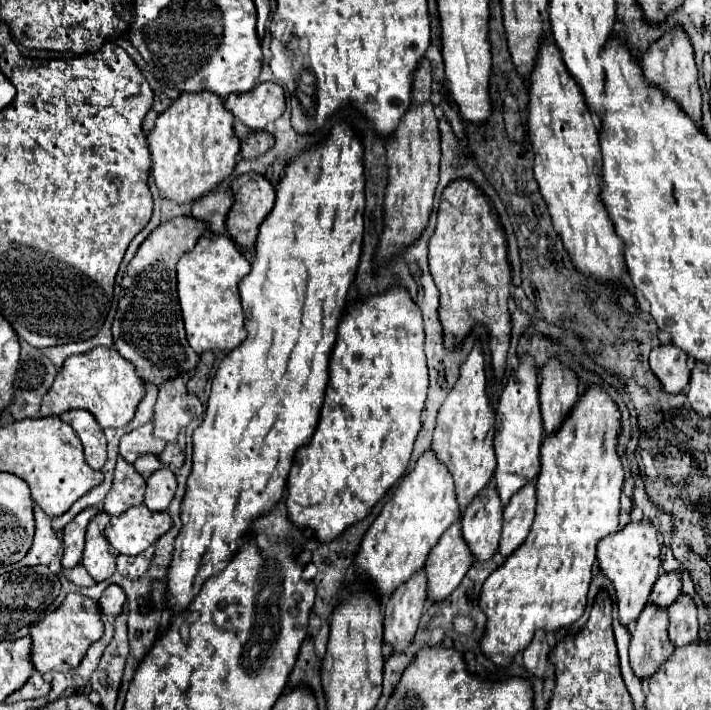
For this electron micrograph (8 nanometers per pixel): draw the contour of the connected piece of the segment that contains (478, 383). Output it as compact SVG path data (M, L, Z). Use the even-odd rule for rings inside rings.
M475 343L475 349L461 365L459 381L449 391L443 407L439 409L437 427L433 431L433 441L431 441L431 449L435 451L435 457L441 459L441 463L445 463L451 471L461 515L465 513L467 505L473 503L479 491L491 481L495 471L495 451L493 451L495 411L489 403L485 387L487 381L485 381L483 353L481 353L481 345Z

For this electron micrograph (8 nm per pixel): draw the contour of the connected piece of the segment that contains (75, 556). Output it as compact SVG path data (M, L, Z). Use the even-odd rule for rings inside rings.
M89 507L89 509L81 511L81 513L63 529L63 547L65 547L63 567L65 567L65 569L77 567L77 565L81 563L87 523L89 523L99 511L101 511L101 509L97 509L97 507Z

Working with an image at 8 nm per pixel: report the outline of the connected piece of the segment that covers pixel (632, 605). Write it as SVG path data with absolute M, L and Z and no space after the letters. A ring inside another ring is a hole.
M643 521L629 523L619 533L601 539L601 545L597 547L597 563L601 573L611 581L615 589L615 603L621 625L631 627L645 609L649 591L653 589L653 583L659 577L659 567L661 567L659 555L661 555L661 543L657 539L657 529Z

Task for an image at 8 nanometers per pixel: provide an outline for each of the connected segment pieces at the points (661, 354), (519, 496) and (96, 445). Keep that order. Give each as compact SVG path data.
M659 345L649 355L651 371L661 381L665 393L677 395L685 391L689 383L689 365L687 365L687 353L679 347L671 345Z
M527 483L511 497L511 503L503 511L503 533L499 553L509 557L527 537L535 517L535 483Z
M73 409L69 413L63 413L61 419L69 423L85 447L85 459L93 469L101 469L107 459L107 441L103 435L103 429L93 419L93 415L85 409Z

